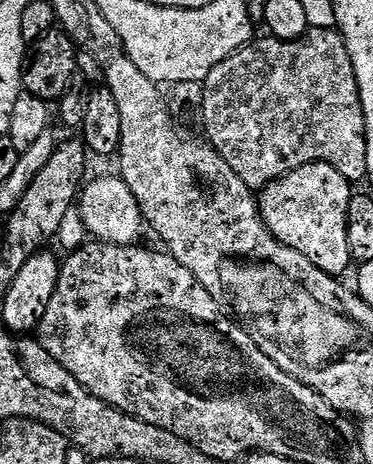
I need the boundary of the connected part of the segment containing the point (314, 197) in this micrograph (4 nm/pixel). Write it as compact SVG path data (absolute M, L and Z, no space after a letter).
M325 162L309 163L289 171L281 179L269 183L258 194L259 218L268 231L283 245L301 251L313 267L321 267L331 277L342 278L353 262L349 255L347 216L353 196L352 182Z

